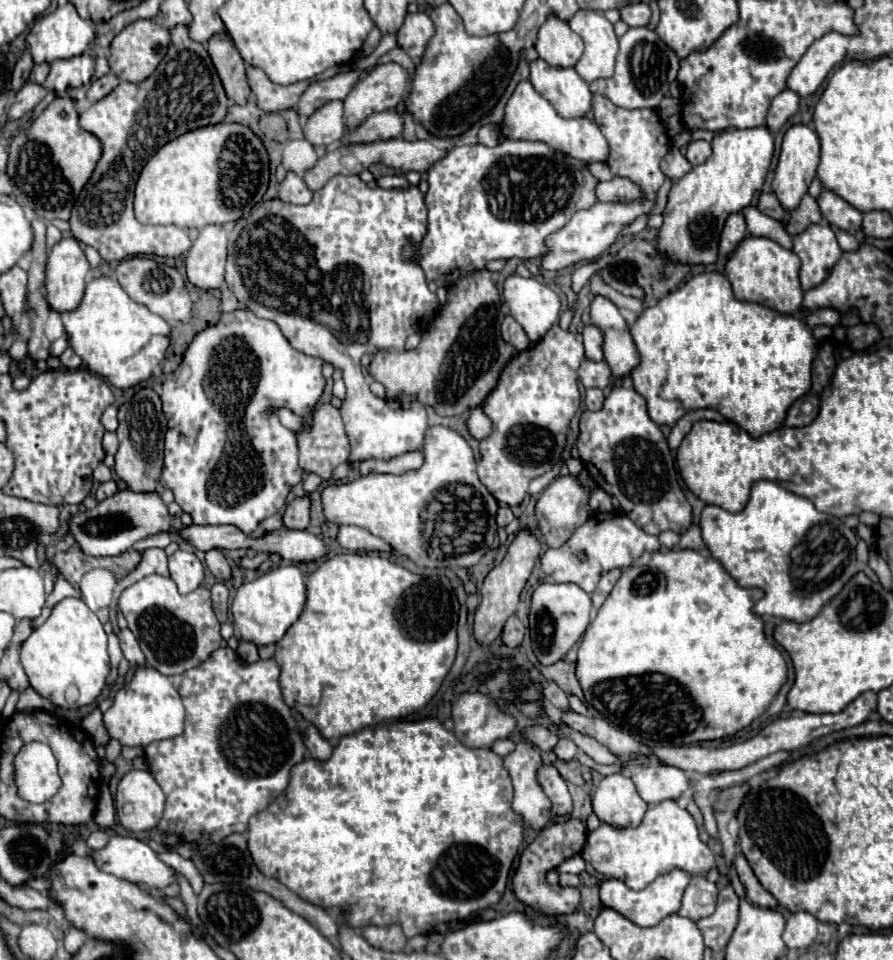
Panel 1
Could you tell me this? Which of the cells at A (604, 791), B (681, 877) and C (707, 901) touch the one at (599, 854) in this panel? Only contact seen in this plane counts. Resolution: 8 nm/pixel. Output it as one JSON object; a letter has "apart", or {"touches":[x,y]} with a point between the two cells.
{"A":{"touches":[627,827]},"B":{"touches":[651,881]},"C":{"touches":[699,875]}}

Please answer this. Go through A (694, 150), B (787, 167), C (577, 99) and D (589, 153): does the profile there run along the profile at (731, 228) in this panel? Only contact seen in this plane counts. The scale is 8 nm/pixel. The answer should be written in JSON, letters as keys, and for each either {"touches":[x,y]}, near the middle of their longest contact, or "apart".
{"A":"apart","B":"apart","C":"apart","D":"apart"}

